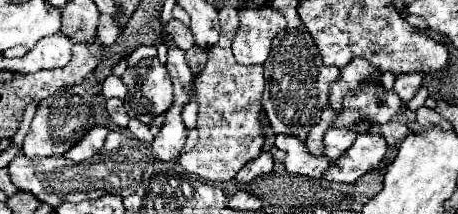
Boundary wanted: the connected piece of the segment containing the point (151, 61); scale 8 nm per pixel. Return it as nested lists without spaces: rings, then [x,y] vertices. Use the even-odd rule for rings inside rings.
[[[147,45],[137,47],[127,59],[127,71],[123,73],[121,79],[129,87],[129,95],[125,97],[125,109],[129,117],[139,119],[141,123],[149,123],[153,117],[163,115],[171,107],[173,85],[167,67],[163,67],[157,59],[157,47],[147,47]]]

